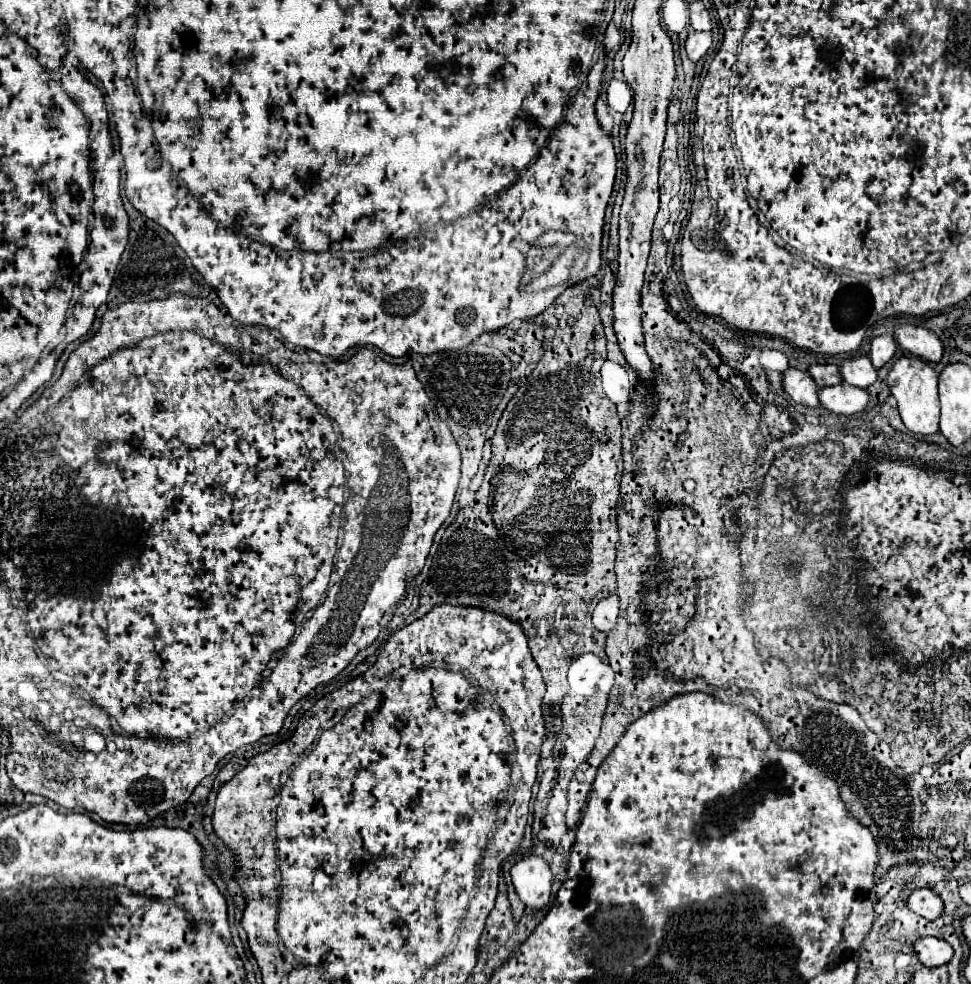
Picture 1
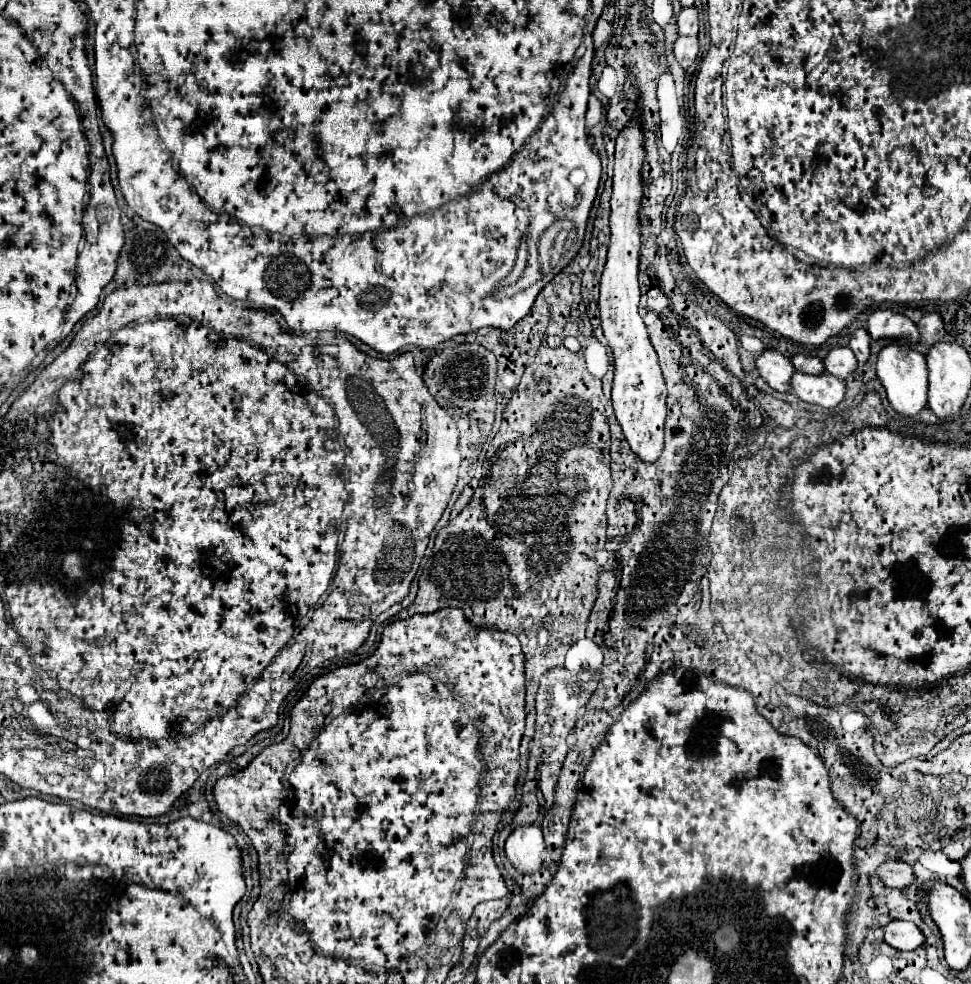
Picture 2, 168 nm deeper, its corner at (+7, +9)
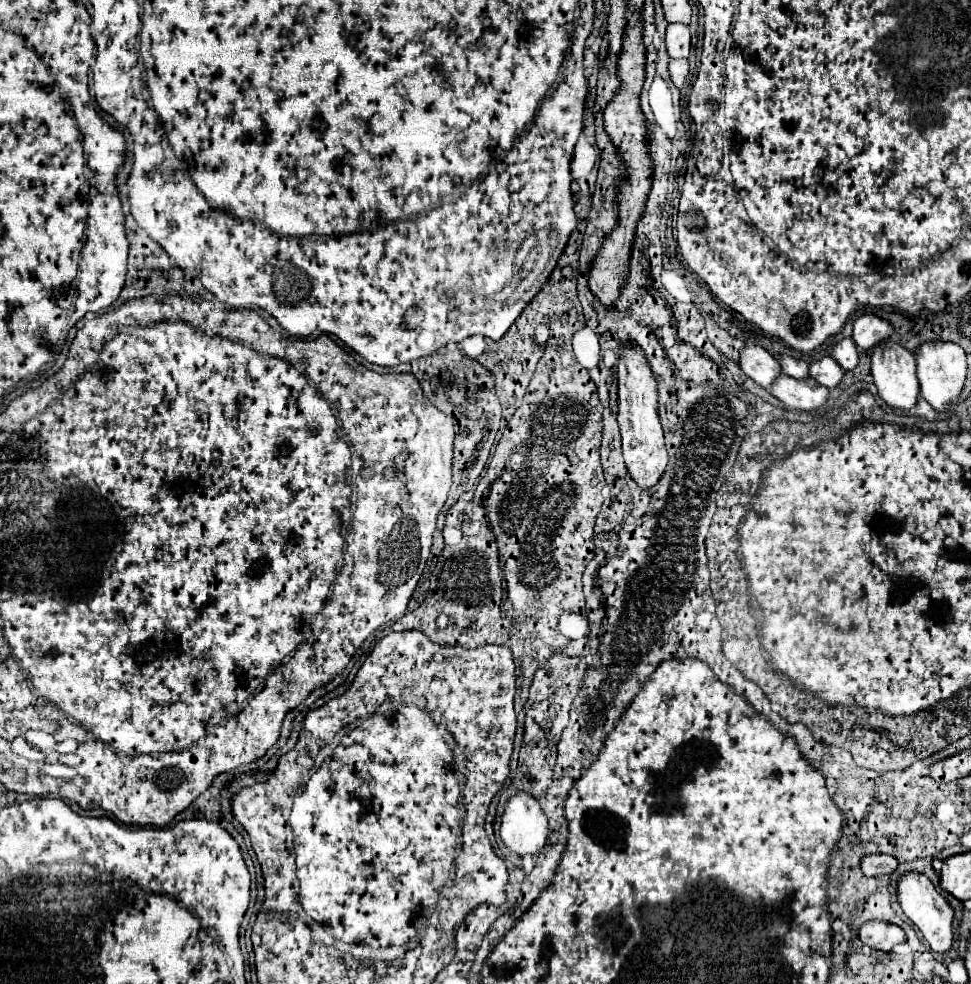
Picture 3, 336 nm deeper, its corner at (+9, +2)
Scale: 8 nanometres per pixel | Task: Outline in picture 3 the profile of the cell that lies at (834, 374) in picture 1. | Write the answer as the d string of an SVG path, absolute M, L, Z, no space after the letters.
M783 355L781 357L781 367L783 367L783 373L787 373L789 377L795 377L795 379L807 379L809 377L809 365L801 359Z

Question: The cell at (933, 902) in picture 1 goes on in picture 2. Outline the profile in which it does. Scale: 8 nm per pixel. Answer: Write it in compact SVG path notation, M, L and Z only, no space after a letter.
M897 858L885 860L877 868L877 876L889 888L907 888L913 884L913 868Z

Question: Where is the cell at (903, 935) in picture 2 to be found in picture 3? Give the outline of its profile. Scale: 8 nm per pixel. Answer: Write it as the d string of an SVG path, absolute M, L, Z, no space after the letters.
M869 921L861 927L859 931L861 935L861 941L873 949L879 949L879 951L891 951L895 945L903 943L907 937L905 937L905 931L897 925L891 925L891 923L883 923L883 921Z

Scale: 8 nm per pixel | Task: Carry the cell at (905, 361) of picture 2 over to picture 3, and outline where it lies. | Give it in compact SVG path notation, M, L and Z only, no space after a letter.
M883 341L873 349L871 375L881 399L889 407L909 411L917 405L919 383L915 373L915 355L899 343Z

